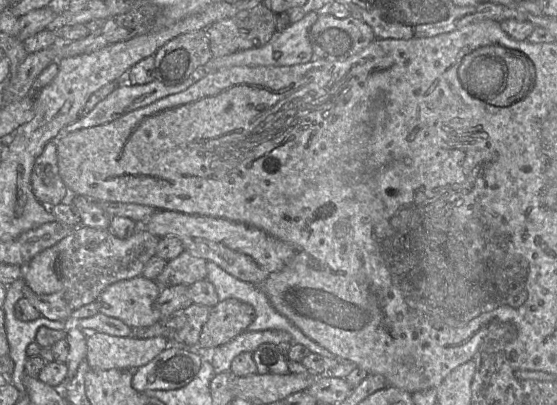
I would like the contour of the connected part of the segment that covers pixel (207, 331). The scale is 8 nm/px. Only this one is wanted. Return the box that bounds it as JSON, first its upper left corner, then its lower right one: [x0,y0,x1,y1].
[199,298,255,348]

